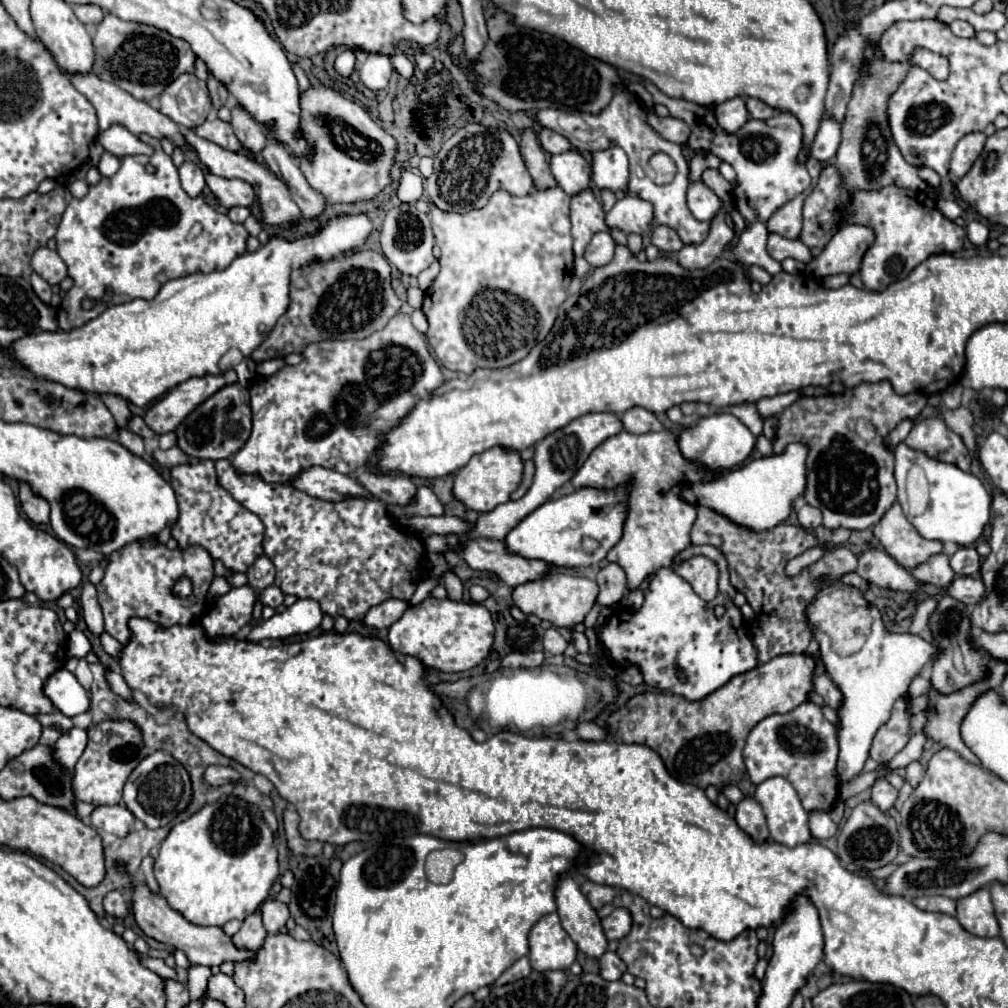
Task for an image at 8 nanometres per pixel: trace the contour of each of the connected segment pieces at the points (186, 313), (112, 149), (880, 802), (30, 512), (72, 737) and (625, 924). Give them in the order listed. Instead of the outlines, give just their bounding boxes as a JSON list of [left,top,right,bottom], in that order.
[[12,214,372,406],[98,124,154,158],[872,776,898,810],[20,482,50,524],[52,728,88,770],[602,908,632,940]]

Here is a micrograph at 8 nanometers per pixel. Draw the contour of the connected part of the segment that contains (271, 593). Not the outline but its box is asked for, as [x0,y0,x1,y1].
[260,586,284,608]

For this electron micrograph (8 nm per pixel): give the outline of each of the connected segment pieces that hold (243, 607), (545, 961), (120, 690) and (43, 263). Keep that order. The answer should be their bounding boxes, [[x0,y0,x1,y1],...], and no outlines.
[[202,584,258,636],[528,912,576,970],[106,668,136,702],[30,248,68,284]]

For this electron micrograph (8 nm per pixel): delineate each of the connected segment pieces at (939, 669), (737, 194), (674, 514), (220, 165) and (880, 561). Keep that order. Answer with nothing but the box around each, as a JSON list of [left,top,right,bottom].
[[928,596,986,692],[646,82,810,224],[570,430,710,590],[184,130,300,224],[856,550,920,594]]

